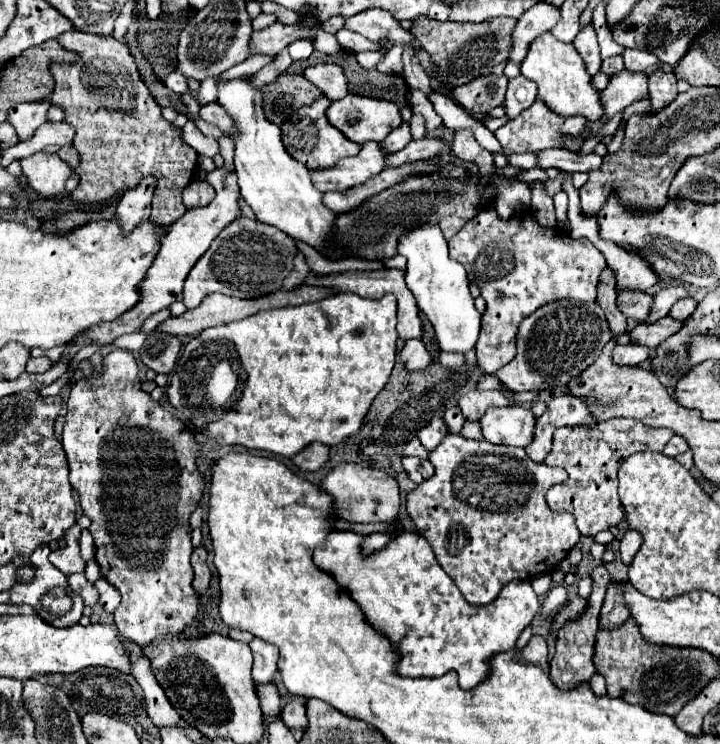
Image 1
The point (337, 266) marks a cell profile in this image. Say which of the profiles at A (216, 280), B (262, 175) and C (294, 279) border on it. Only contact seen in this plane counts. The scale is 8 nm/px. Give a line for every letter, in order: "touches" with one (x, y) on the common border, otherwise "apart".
A: touches (296, 245)
B: touches (318, 250)
C: touches (305, 261)

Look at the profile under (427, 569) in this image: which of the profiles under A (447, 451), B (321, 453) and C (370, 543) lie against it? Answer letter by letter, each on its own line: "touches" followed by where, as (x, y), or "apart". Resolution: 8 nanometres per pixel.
A: touches (455, 583)
B: apart
C: touches (372, 551)

